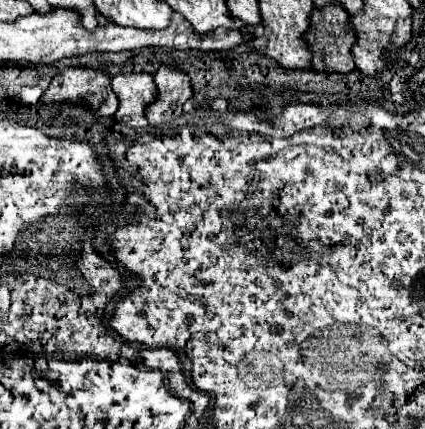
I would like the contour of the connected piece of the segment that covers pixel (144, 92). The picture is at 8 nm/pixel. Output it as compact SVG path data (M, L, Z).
M119 73L113 77L113 91L119 97L119 109L115 121L127 121L131 127L145 127L145 107L157 99L157 85L151 73Z

